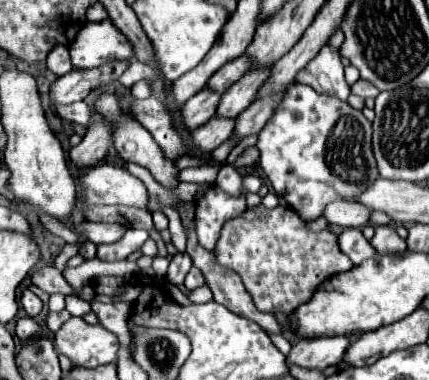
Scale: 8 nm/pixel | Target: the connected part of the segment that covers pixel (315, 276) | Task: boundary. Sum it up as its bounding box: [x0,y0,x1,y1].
[215,205,353,315]

